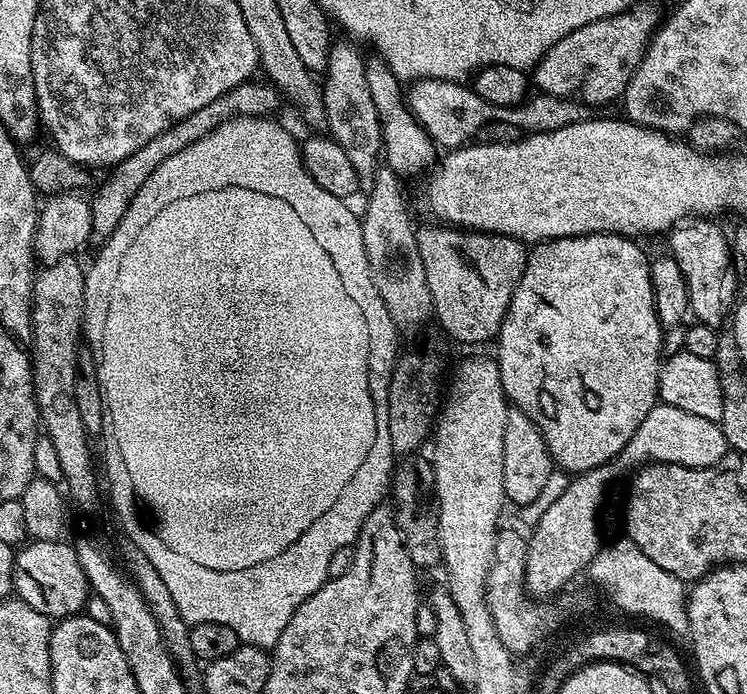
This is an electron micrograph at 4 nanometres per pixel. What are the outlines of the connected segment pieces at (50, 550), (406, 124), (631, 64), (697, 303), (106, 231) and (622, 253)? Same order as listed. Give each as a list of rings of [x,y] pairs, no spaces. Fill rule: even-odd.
[[[63,539],[32,540],[15,553],[12,565],[15,595],[26,606],[53,621],[83,613],[90,595],[88,579],[86,574],[82,574],[82,566],[78,566],[75,547],[71,543],[64,543]]]
[[[375,54],[369,55],[365,59],[364,69],[366,70],[366,82],[370,85],[370,98],[374,98],[374,106],[378,110],[380,119],[383,159],[398,174],[420,171],[423,173],[425,170],[431,169],[437,159],[438,148],[409,110],[406,94],[402,89],[402,81],[396,77],[394,70],[390,70],[387,62]]]
[[[633,3],[626,12],[590,22],[562,38],[536,63],[534,84],[545,96],[558,96],[565,100],[579,100],[581,104],[595,106],[619,101],[626,86],[638,70],[662,15],[652,4]]]
[[[689,217],[681,220],[679,224],[673,225],[669,229],[666,238],[668,238],[668,252],[678,262],[679,269],[682,270],[687,282],[688,290],[688,306],[691,315],[697,323],[708,325],[711,328],[719,329],[724,318],[724,300],[722,298],[721,286],[726,282],[731,264],[731,243],[727,238],[726,232],[724,236],[723,230],[715,226],[715,221],[705,217]],[[712,264],[720,264],[720,272],[716,272],[716,268],[712,268]]]
[[[253,78],[234,86],[234,90],[226,90],[226,94],[214,98],[214,102],[206,102],[206,106],[202,106],[202,110],[194,110],[194,114],[186,114],[186,118],[182,118],[182,122],[174,122],[174,126],[170,130],[162,130],[162,134],[158,134],[158,138],[150,138],[150,142],[146,142],[146,146],[134,150],[134,154],[130,154],[130,158],[114,165],[111,171],[105,175],[109,176],[101,182],[100,189],[90,196],[92,206],[90,210],[91,243],[99,246],[114,234],[114,230],[118,228],[118,222],[122,222],[134,194],[138,194],[138,190],[144,185],[146,178],[150,178],[150,174],[154,174],[154,170],[158,170],[158,166],[162,166],[162,162],[166,162],[166,158],[170,158],[178,150],[186,150],[186,146],[194,146],[194,142],[198,142],[198,138],[204,138],[206,134],[213,132],[218,126],[222,126],[222,122],[238,117],[269,117],[279,104],[282,104],[280,89],[271,82]]]
[[[589,232],[587,236],[559,236],[557,240],[545,240],[537,243],[536,248],[527,253],[524,261],[524,273],[512,295],[512,301],[504,321],[500,327],[500,335],[495,341],[494,359],[500,367],[500,377],[504,387],[504,395],[511,407],[522,410],[534,426],[542,434],[546,446],[552,455],[553,465],[568,474],[589,472],[615,460],[616,455],[623,450],[626,442],[634,438],[634,430],[642,426],[642,418],[650,414],[650,410],[658,402],[658,378],[660,377],[661,335],[660,319],[654,306],[654,292],[650,278],[650,256],[639,248],[635,239],[627,236],[617,236],[610,232]]]

